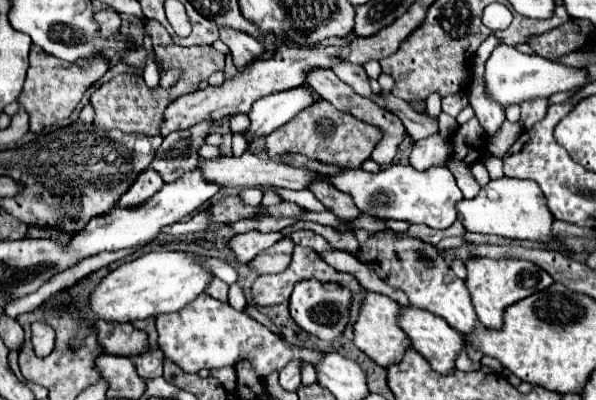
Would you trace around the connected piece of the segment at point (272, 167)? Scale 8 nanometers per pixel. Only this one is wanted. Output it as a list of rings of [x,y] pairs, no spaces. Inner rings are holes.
[[[247,143],[247,149],[243,155],[227,157],[219,155],[215,159],[201,159],[199,161],[199,171],[209,179],[209,183],[217,183],[219,187],[257,187],[257,185],[275,185],[275,187],[285,187],[285,189],[305,189],[311,179],[317,177],[315,171],[307,169],[295,169],[289,165],[283,165],[275,159],[259,159],[255,153],[249,149],[251,143]]]

